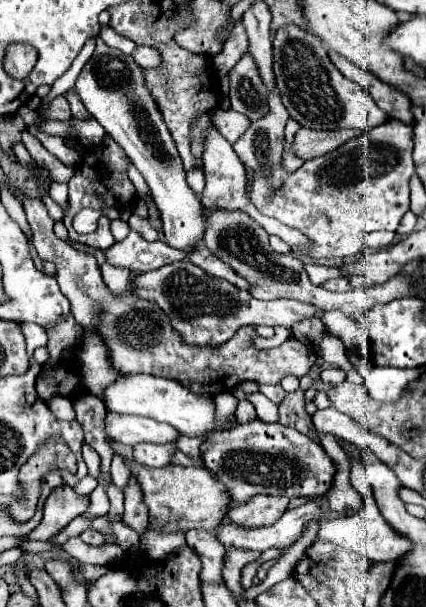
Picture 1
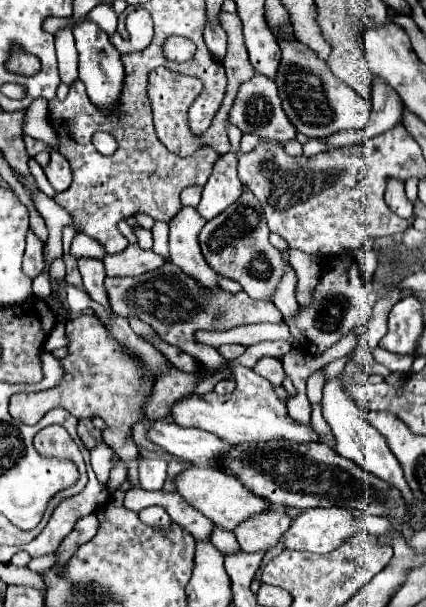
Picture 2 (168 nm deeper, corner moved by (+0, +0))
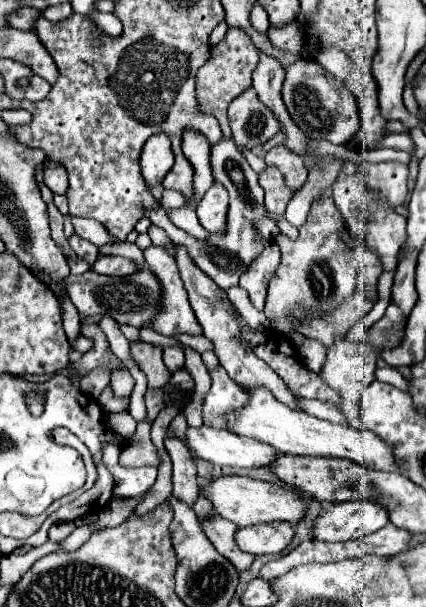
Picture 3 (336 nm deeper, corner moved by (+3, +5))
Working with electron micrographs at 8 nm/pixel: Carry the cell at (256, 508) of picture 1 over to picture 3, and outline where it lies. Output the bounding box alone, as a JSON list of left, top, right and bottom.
[235,522,293,554]

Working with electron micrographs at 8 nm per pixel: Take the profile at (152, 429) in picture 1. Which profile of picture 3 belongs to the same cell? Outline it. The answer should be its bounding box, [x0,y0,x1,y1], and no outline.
[187,426,279,473]

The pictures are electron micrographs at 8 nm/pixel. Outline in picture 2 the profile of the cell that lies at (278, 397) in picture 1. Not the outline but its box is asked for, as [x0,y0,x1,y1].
[168,363,322,445]

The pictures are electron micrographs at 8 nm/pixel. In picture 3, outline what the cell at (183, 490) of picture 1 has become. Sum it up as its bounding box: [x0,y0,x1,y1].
[205,476,307,528]

